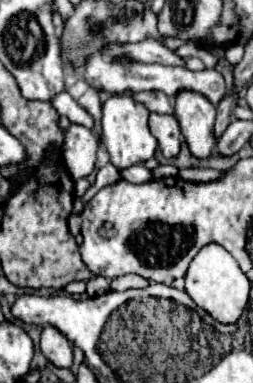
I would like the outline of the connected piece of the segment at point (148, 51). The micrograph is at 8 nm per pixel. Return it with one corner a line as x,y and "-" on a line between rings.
158,40
136,42
130,46
110,46
106,54
108,56
128,54
136,62
158,62
158,64
170,64
170,66
184,66
184,58
172,50
166,50
166,46
162,46

